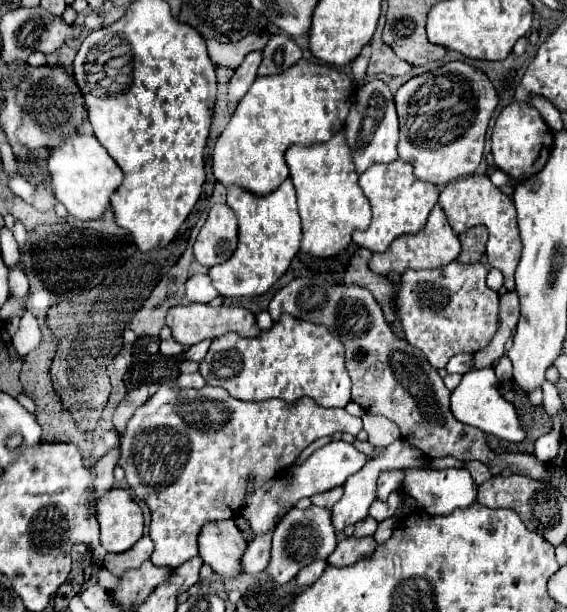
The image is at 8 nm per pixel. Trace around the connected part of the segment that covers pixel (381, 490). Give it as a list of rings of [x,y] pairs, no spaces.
[[[388,470],[382,472],[382,476],[378,478],[378,486],[376,486],[376,500],[386,500],[392,492],[402,488],[402,480],[404,480],[404,472],[402,470]]]

